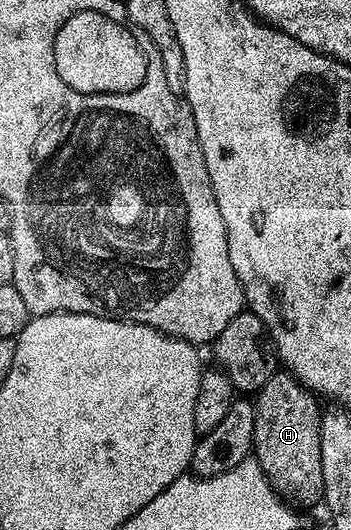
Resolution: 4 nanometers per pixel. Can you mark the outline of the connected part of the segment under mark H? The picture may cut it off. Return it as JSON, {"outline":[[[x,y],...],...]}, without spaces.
{"outline":[[[277,370],[255,393],[256,417],[254,418],[254,438],[252,450],[254,459],[262,466],[266,478],[281,497],[289,501],[301,500],[308,504],[311,500],[319,501],[324,491],[324,479],[322,478],[322,446],[320,445],[320,417],[322,408],[319,408],[317,397],[309,392],[291,372]]]}

